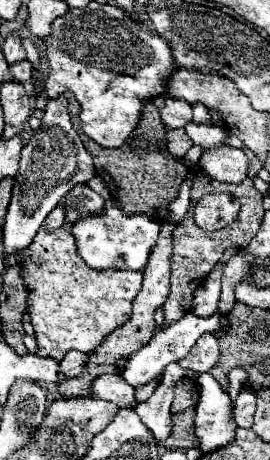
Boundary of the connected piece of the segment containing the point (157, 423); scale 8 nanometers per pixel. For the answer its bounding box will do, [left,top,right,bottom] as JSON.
[134,364,186,440]

